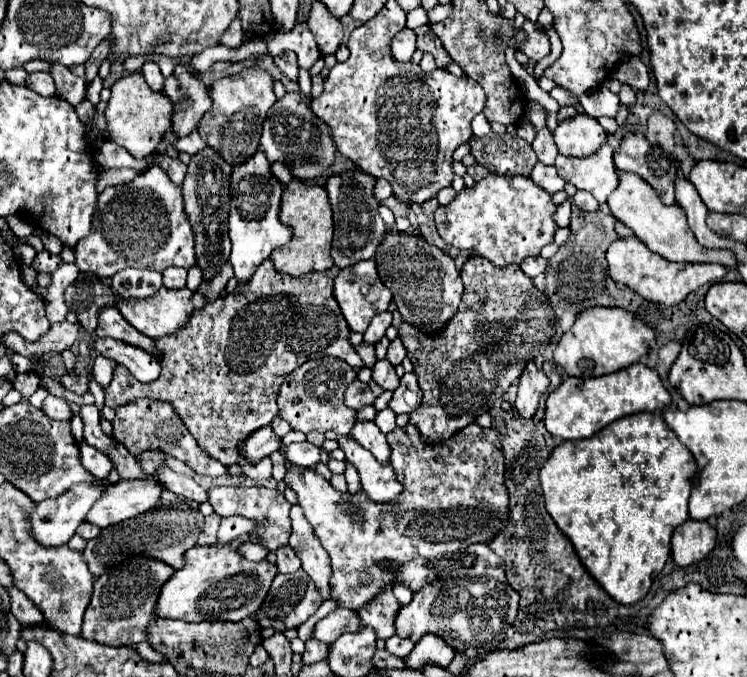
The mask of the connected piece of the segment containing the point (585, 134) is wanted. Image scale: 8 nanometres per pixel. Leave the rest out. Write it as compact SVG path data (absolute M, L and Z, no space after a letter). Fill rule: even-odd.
M576 114L558 122L552 136L558 152L564 156L590 156L602 146L602 140L606 140L606 132L598 120L586 114Z

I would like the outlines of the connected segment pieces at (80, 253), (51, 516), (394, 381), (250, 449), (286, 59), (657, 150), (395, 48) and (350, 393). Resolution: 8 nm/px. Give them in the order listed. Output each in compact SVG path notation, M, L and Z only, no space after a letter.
M158 164L140 172L132 182L108 186L98 196L90 234L74 246L76 266L82 272L94 272L110 278L122 268L150 268L164 272L170 266L194 266L194 232L182 208L182 188L162 172Z
M98 480L98 484L94 484L94 488L90 488L90 484L78 484L70 492L66 492L66 496L36 502L34 510L28 516L28 520L30 520L30 536L38 544L42 544L46 548L58 548L58 546L68 544L68 540L74 536L76 528L84 520L86 512L90 510L90 504L94 504L94 500L98 500L98 496L102 494L102 490L106 486L110 486L108 480Z
M378 360L376 366L372 368L372 380L382 388L394 392L400 384L400 378L394 372L394 366L388 364L388 360Z
M270 424L266 428L260 428L258 432L252 432L246 440L244 446L240 448L240 456L246 458L250 464L256 464L258 460L270 456L280 448L282 440L272 432Z
M286 52L286 56L276 56L274 64L280 68L280 72L288 80L292 80L292 82L298 80L298 62L294 60L294 52Z
M630 132L614 150L614 164L620 170L634 172L644 178L662 196L664 204L674 204L676 160L660 146L650 144L642 132Z
M400 30L394 38L392 38L392 56L398 60L398 62L410 62L414 50L416 50L416 34L414 30Z
M354 380L352 384L348 384L346 394L344 394L344 404L352 410L360 410L364 406L370 406L370 404L374 404L374 400L376 400L376 396L372 394L370 386L360 380Z

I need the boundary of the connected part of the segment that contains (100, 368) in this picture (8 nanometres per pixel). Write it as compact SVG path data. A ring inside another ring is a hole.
M96 356L96 360L94 360L94 380L96 380L102 388L106 388L106 386L110 384L114 366L116 366L114 360L106 360L104 356Z

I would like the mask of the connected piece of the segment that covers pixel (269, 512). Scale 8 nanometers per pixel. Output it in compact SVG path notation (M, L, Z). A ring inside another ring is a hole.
M218 486L218 488L210 488L208 490L208 502L212 504L214 512L222 518L226 516L244 516L250 520L256 520L260 524L260 528L252 530L250 536L258 536L258 542L268 548L268 552L276 552L280 546L288 544L290 538L290 502L284 498L282 492L278 490L270 490L264 486L250 486L250 488L242 488L242 486Z

